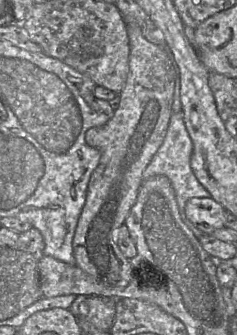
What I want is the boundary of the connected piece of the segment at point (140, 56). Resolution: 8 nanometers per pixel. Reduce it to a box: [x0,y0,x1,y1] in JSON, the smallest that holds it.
[73,23,174,287]

